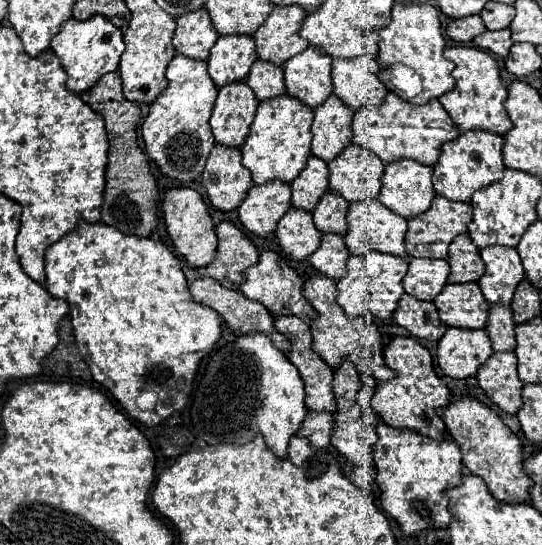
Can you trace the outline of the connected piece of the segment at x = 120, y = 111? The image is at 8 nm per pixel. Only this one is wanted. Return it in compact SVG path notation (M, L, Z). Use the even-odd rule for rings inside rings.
M118 71L104 73L88 91L88 105L100 113L106 121L106 133L110 141L108 165L106 165L106 189L102 203L102 223L118 227L124 233L146 237L158 223L158 187L150 173L148 157L138 147L138 123L140 107L130 103L122 95L122 81Z

